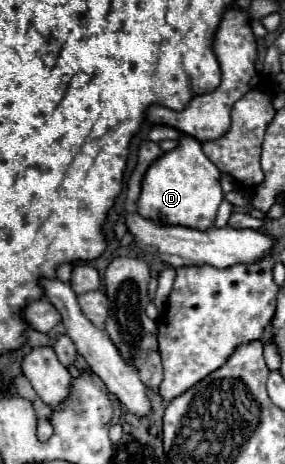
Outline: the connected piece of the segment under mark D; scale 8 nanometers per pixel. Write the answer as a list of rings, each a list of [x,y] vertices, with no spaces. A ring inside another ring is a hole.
[[[181,135],[179,147],[159,157],[147,169],[137,201],[137,213],[163,225],[181,225],[197,231],[207,231],[215,221],[221,201],[221,171],[203,155],[201,143],[197,139]]]

